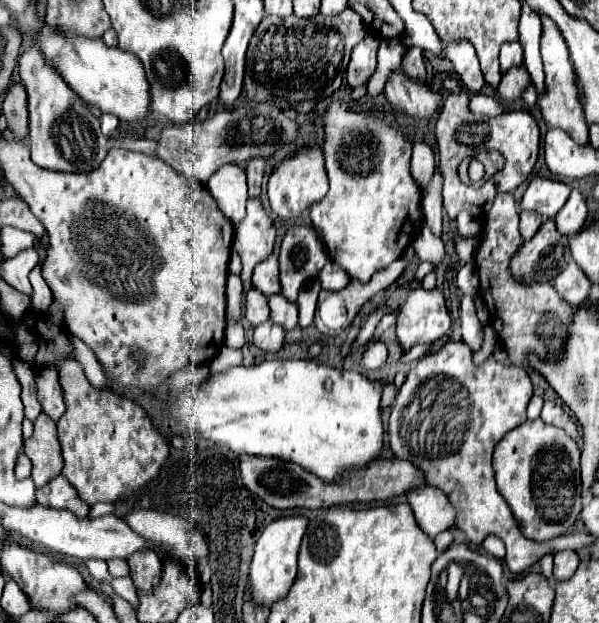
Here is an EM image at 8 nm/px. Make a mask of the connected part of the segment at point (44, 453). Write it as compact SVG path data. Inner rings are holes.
M44 412L34 422L34 434L24 440L24 454L32 460L32 476L40 486L58 476L64 466L56 422Z

